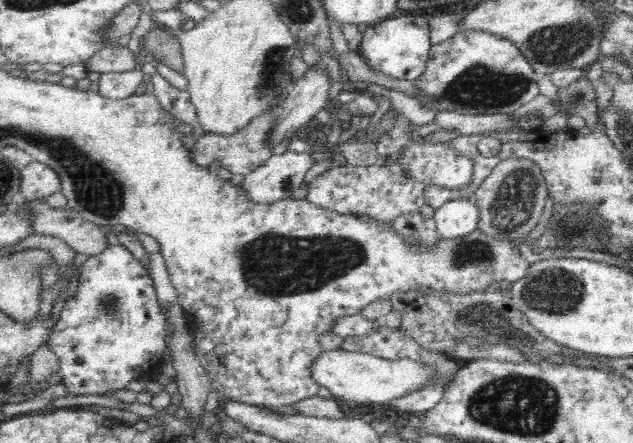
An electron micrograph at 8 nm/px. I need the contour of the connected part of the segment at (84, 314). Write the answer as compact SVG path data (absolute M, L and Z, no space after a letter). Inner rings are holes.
M114 243L105 252L83 262L77 291L63 306L60 318L48 334L47 340L51 350L59 357L59 371L68 394L94 395L116 392L125 389L135 374L153 374L159 369L168 330L149 273L150 270L131 252Z

